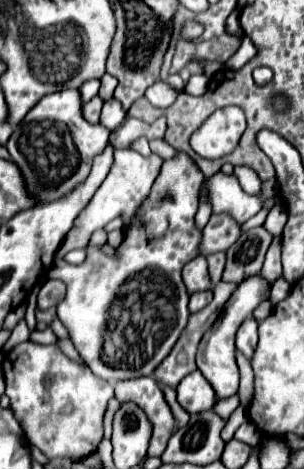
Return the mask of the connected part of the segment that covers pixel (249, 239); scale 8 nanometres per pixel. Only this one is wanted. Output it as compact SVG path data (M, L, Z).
M263 226L243 232L241 238L227 250L227 266L223 272L223 280L239 284L249 276L259 274L271 240L273 234L267 232Z

